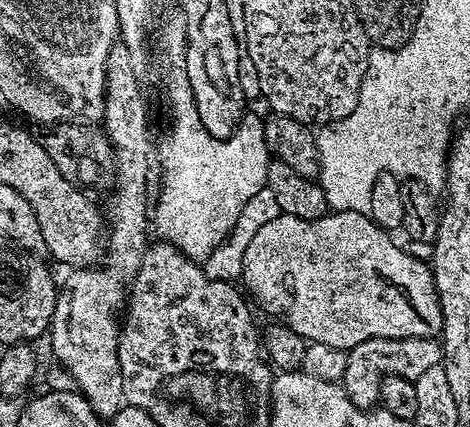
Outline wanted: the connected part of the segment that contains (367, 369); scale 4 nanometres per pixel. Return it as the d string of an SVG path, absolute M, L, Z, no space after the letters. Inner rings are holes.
M403 337L402 339L368 339L359 345L355 345L347 353L347 367L343 373L340 384L345 388L347 397L356 407L373 409L378 406L377 398L379 397L379 385L385 375L398 375L404 379L414 381L427 369L438 366L442 362L442 344L436 338L428 339L427 337Z

